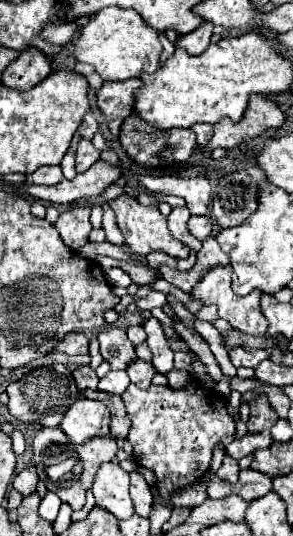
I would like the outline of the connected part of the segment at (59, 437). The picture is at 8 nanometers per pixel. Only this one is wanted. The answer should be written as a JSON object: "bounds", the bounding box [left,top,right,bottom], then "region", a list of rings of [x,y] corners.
{"bounds":[32,426,116,510],"region":[[[42,426],[32,442],[34,452],[34,466],[38,470],[38,476],[44,480],[46,488],[60,496],[62,502],[68,502],[72,510],[80,510],[86,502],[86,490],[92,486],[94,472],[98,470],[98,464],[110,462],[116,456],[116,442],[112,436],[106,438],[90,438],[84,444],[72,444],[68,436],[60,428],[46,428]]]}

